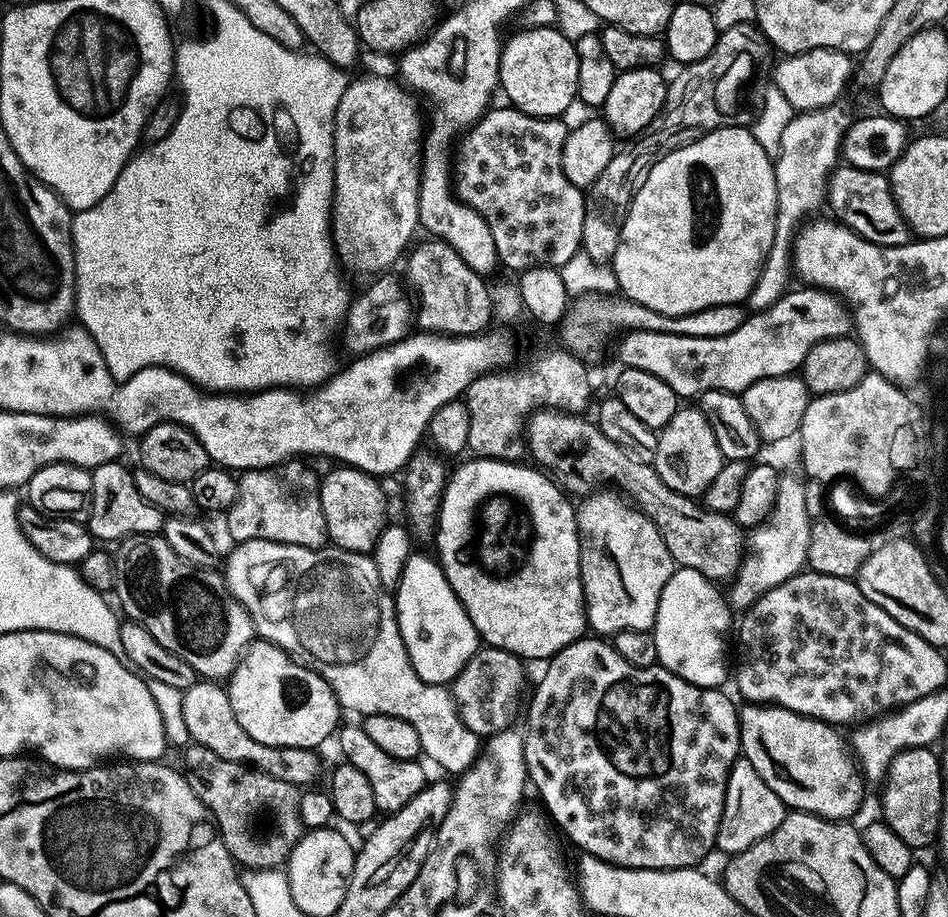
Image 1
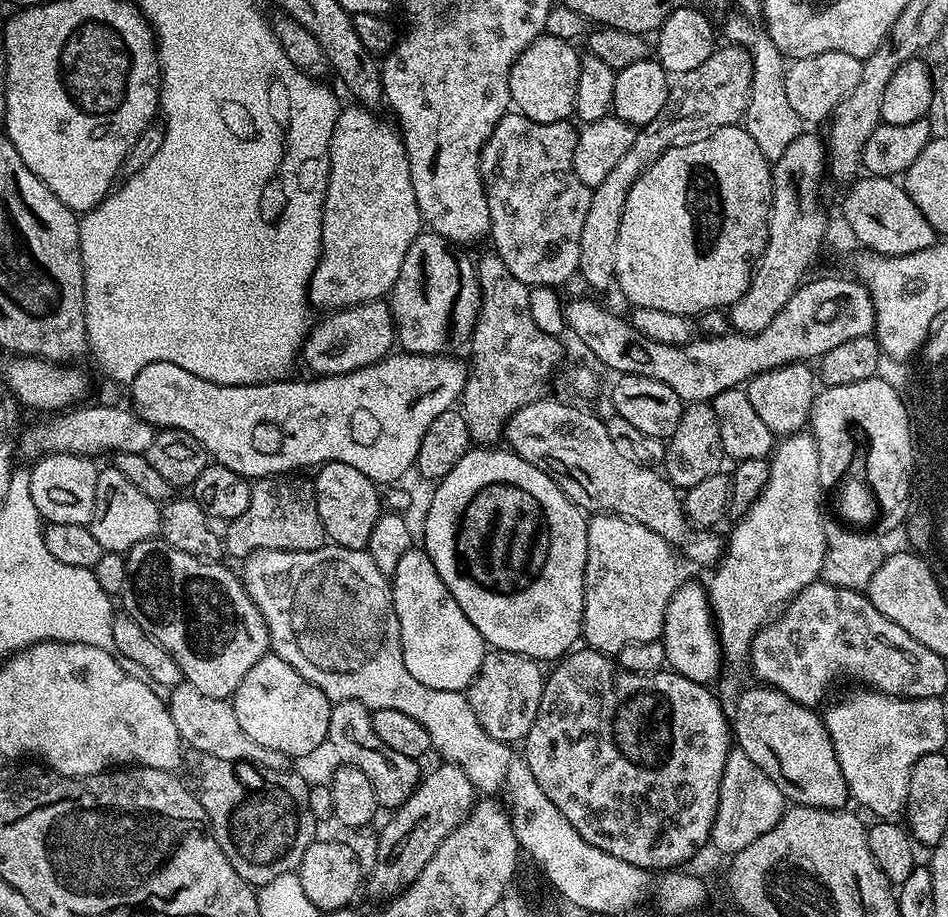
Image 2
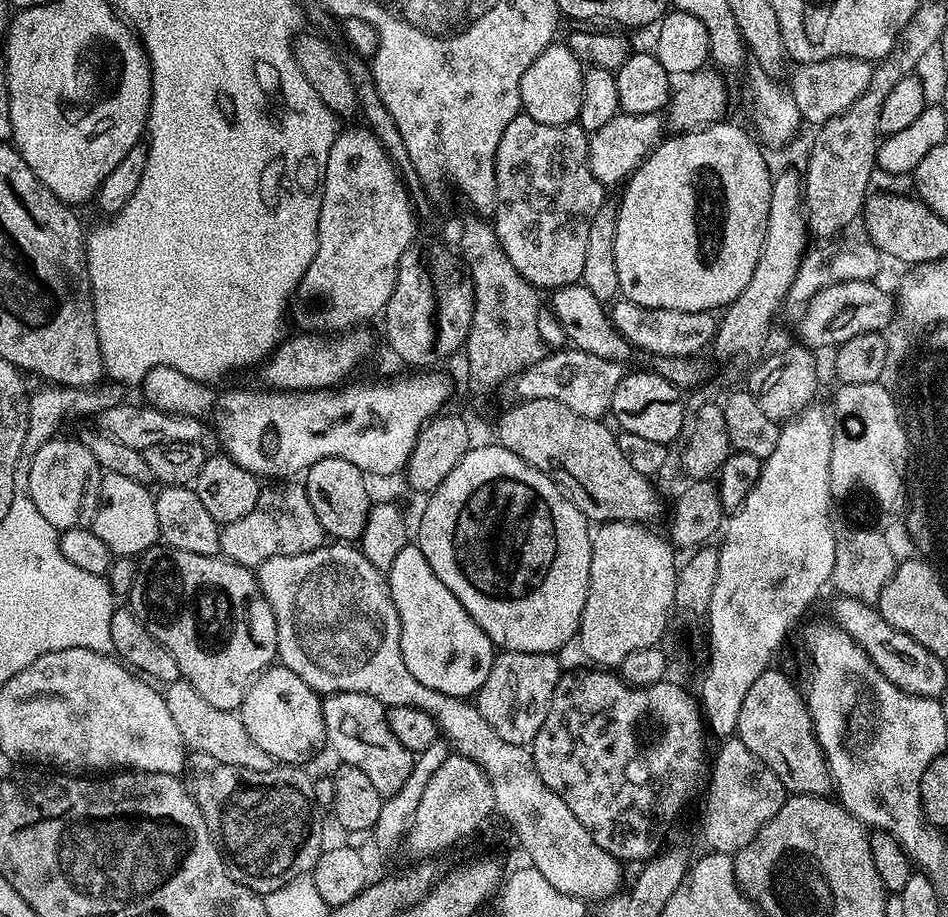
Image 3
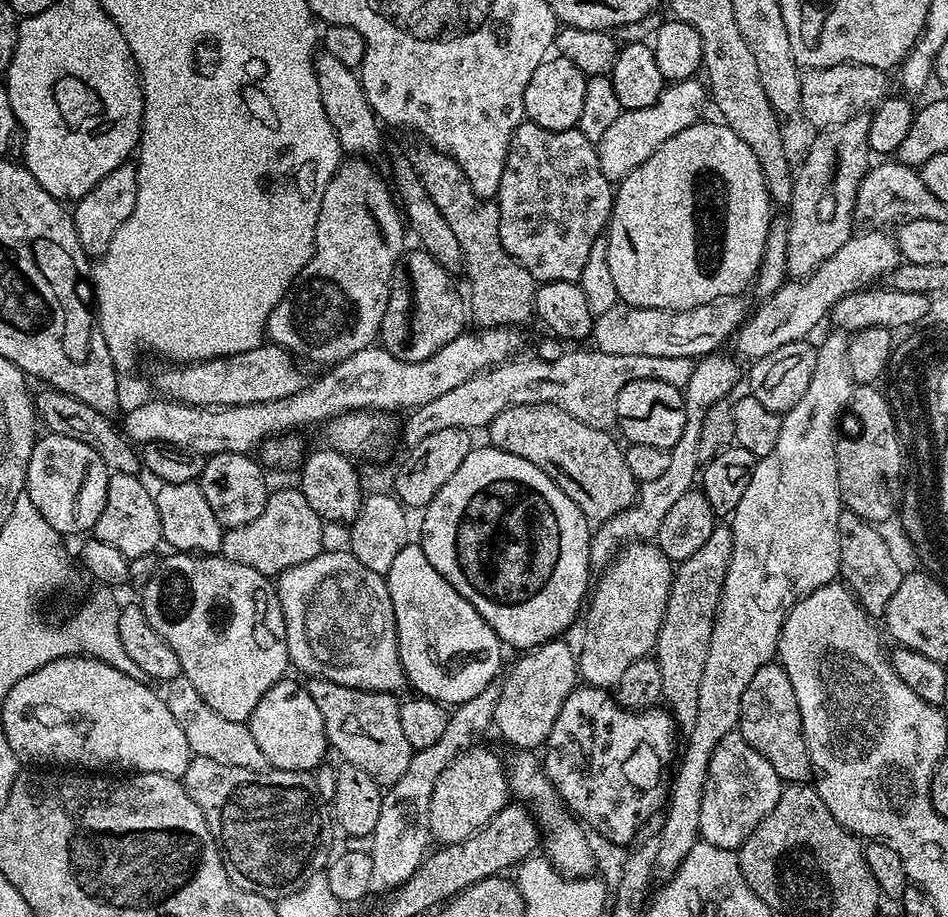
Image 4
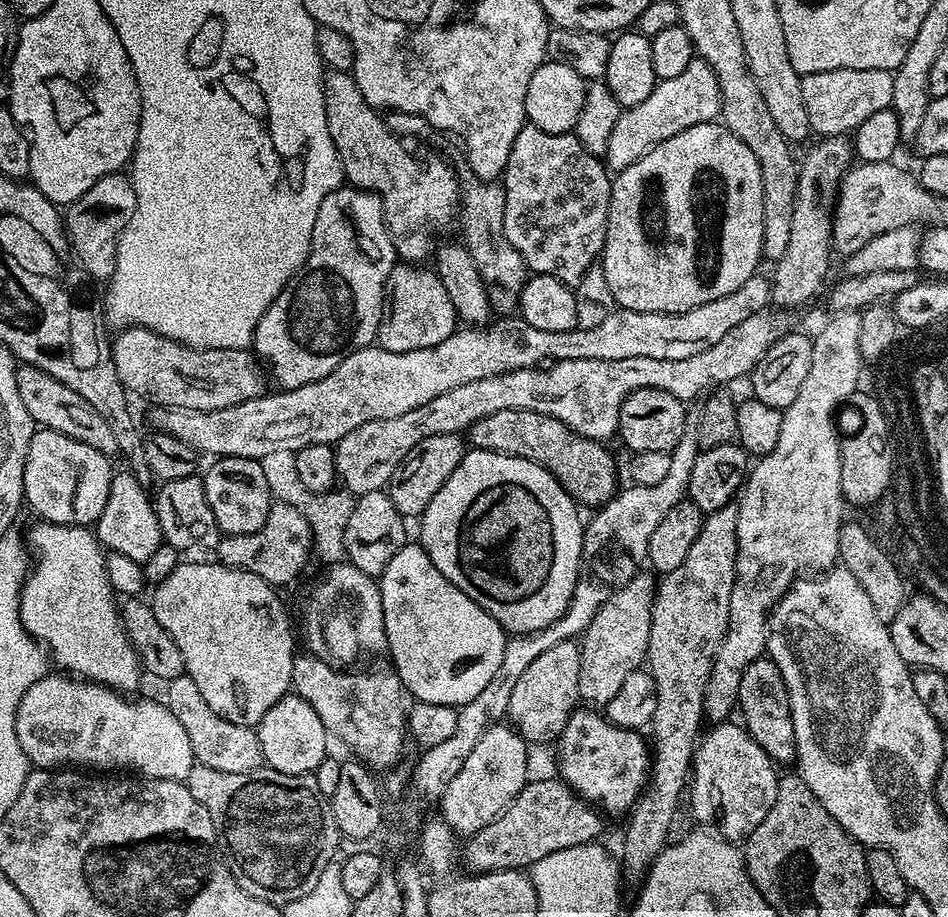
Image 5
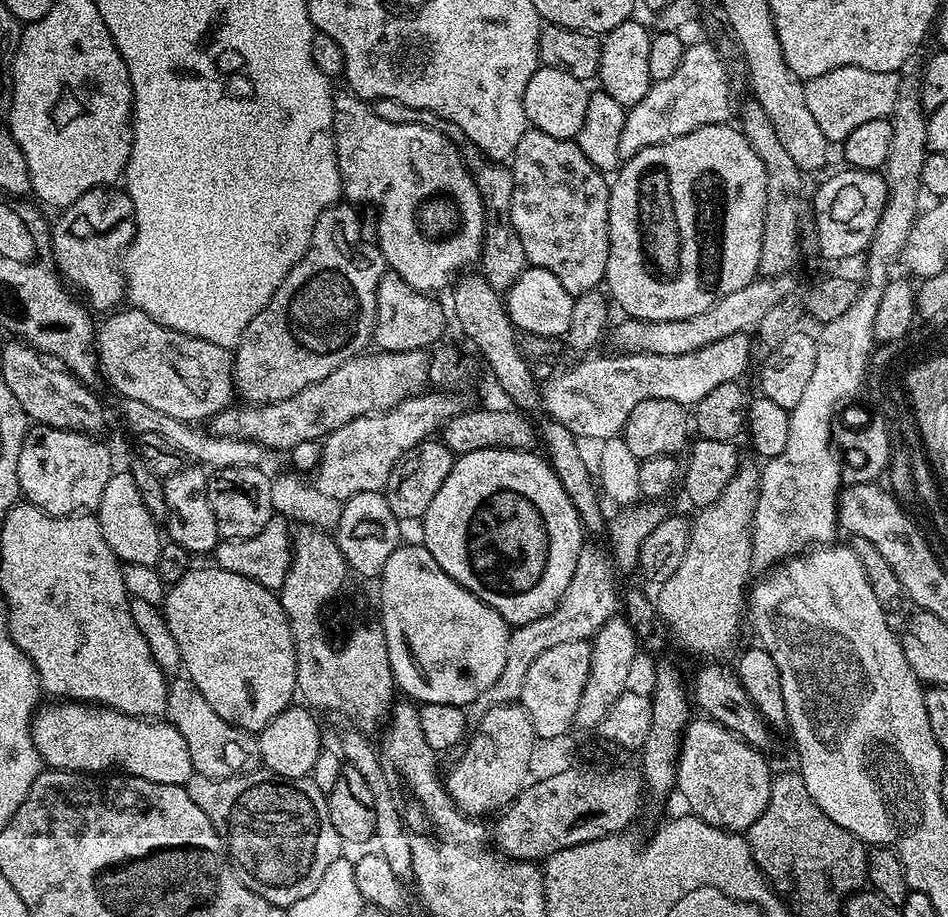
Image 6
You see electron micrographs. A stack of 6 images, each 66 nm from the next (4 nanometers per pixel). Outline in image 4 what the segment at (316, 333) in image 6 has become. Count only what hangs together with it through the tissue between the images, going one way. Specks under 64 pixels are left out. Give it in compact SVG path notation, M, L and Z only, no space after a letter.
M364 158L345 159L330 178L330 182L326 186L326 194L322 194L322 206L320 207L318 222L316 223L316 245L312 251L312 256L306 262L304 269L296 273L295 282L292 283L288 293L278 302L278 306L266 321L266 336L271 343L282 346L287 352L291 352L297 358L305 356L312 364L324 364L323 366L341 364L346 358L350 358L350 354L369 347L379 337L380 323L386 314L386 306L390 298L390 290L392 289L392 276L396 272L396 263L402 259L402 253L405 251L404 232L406 236L406 224L402 219L401 209L394 199L393 189L390 187L389 181L385 177L383 180L368 164L371 163Z

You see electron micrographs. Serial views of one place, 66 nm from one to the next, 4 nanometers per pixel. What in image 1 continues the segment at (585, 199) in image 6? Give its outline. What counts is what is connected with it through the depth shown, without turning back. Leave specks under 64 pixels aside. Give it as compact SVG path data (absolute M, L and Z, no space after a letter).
M511 106L503 107L504 108L493 107L491 110L485 112L483 118L467 133L466 139L463 141L463 144L465 143L464 149L462 149L462 144L458 152L459 195L463 197L466 203L474 210L478 210L478 214L482 214L486 226L490 226L490 234L494 234L496 258L503 267L505 264L506 267L513 268L513 273L516 274L526 272L531 268L559 269L566 262L570 262L570 258L574 258L576 252L581 251L582 218L584 217L585 193L578 186L574 186L574 182L570 182L570 178L566 178L566 170L562 170L562 148L570 131L569 125L564 125L563 123L565 121L560 118L528 116L525 112L518 111L517 108Z

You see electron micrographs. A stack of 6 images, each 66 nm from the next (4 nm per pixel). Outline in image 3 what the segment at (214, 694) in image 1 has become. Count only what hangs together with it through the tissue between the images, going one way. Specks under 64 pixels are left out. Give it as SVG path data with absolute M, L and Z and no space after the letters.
M183 678L167 685L163 689L164 701L174 717L174 726L178 726L178 734L182 734L185 745L192 752L210 754L210 758L218 758L218 762L226 762L230 766L242 766L246 770L265 772L274 766L273 758L246 734L246 726L240 721L236 712L218 710L218 706L210 706L194 686Z

